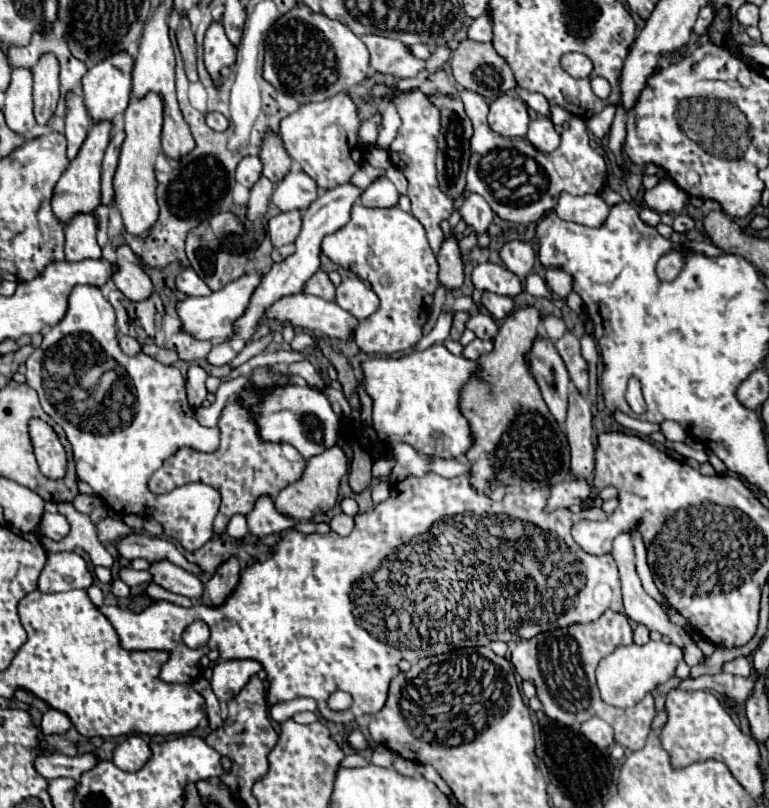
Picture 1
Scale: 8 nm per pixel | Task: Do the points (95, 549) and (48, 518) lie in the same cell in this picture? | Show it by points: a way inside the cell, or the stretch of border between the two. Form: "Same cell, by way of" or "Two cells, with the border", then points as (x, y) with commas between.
Two cells, with the border (41, 537), (45, 536), (59, 542), (69, 534), (69, 522), (59, 512)

